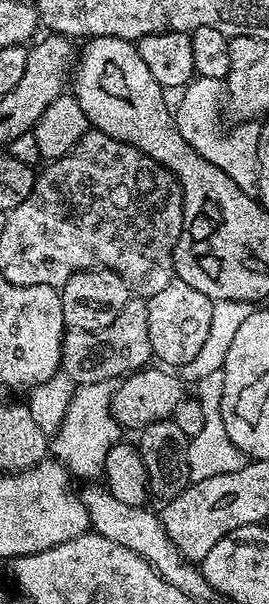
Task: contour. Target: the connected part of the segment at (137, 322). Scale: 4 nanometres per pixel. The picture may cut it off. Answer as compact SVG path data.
M134 295L124 303L120 315L99 333L67 329L62 340L61 372L72 375L75 386L92 383L114 383L151 364L154 352L148 339L148 307L143 298Z

